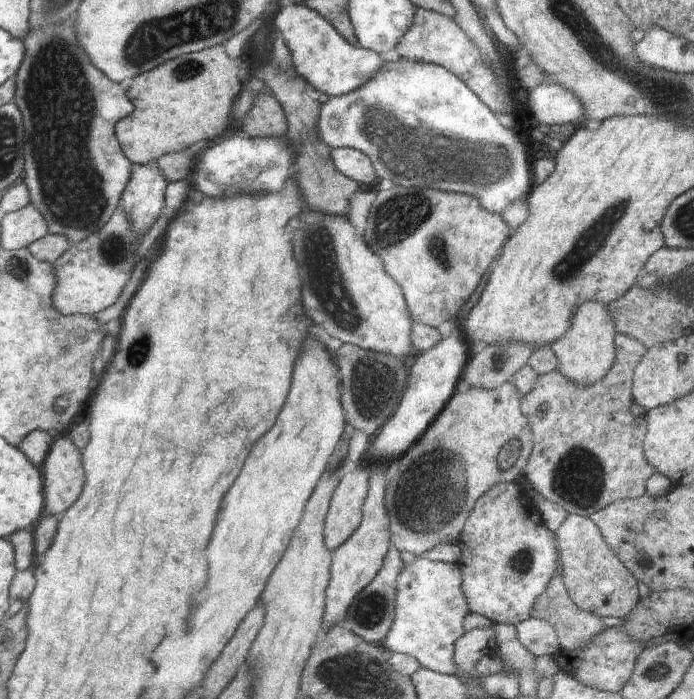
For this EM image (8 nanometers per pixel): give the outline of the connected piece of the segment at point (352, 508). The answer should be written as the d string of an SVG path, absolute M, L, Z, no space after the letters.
M368 467L345 473L334 489L324 527L324 544L330 552L344 544L358 528L370 473Z

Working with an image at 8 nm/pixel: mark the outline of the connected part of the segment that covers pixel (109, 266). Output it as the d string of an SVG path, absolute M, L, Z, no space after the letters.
M116 210L104 228L97 230L84 241L73 244L53 262L57 275L57 288L52 305L63 315L93 315L112 306L122 289L131 279L138 250L148 232L137 231L127 214Z

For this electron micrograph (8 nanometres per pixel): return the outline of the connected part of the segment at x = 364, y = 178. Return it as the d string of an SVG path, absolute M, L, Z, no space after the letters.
M334 147L330 155L332 162L344 176L355 180L357 184L370 186L374 183L376 171L363 152L350 147Z

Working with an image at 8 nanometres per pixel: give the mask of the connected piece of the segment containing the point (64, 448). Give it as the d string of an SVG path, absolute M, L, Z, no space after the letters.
M68 436L54 437L42 464L48 515L60 516L78 500L84 484L80 456L77 445Z

